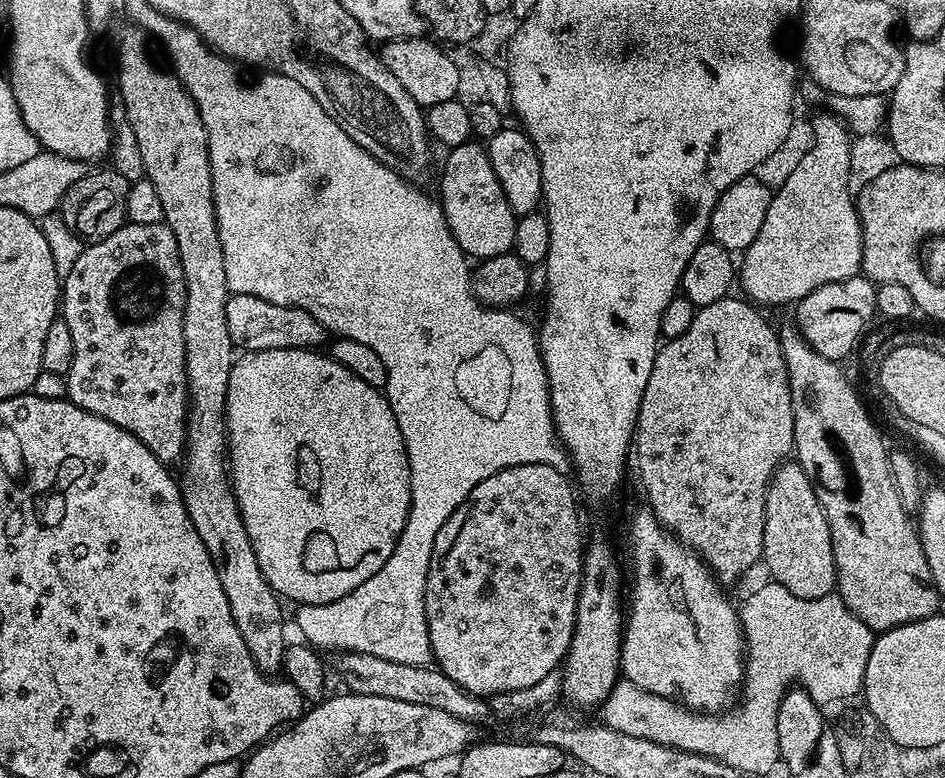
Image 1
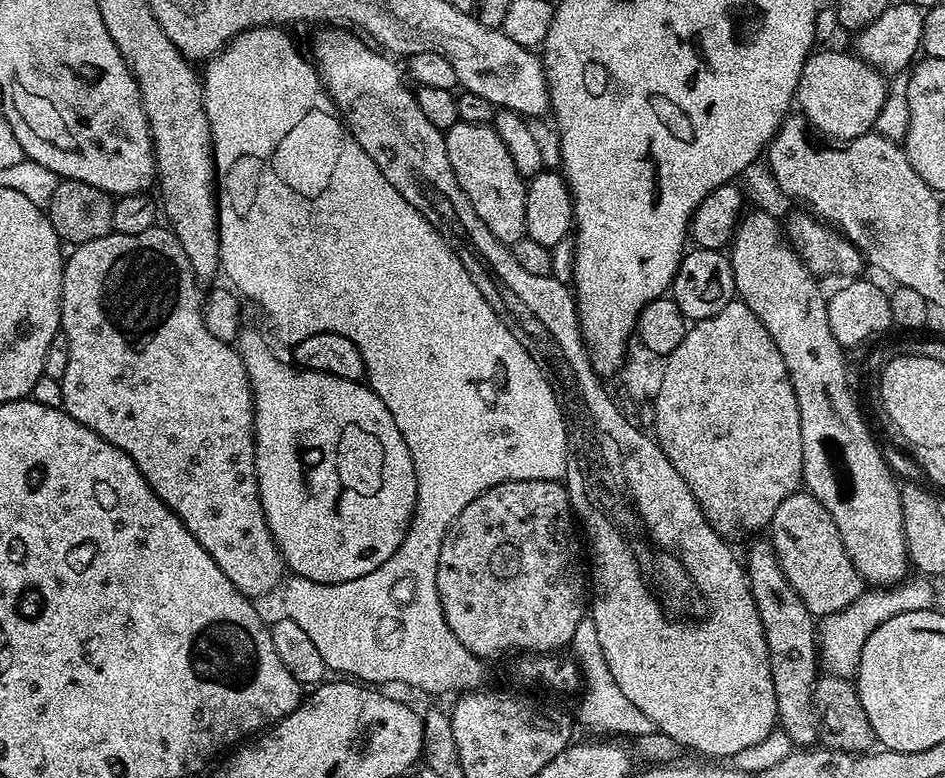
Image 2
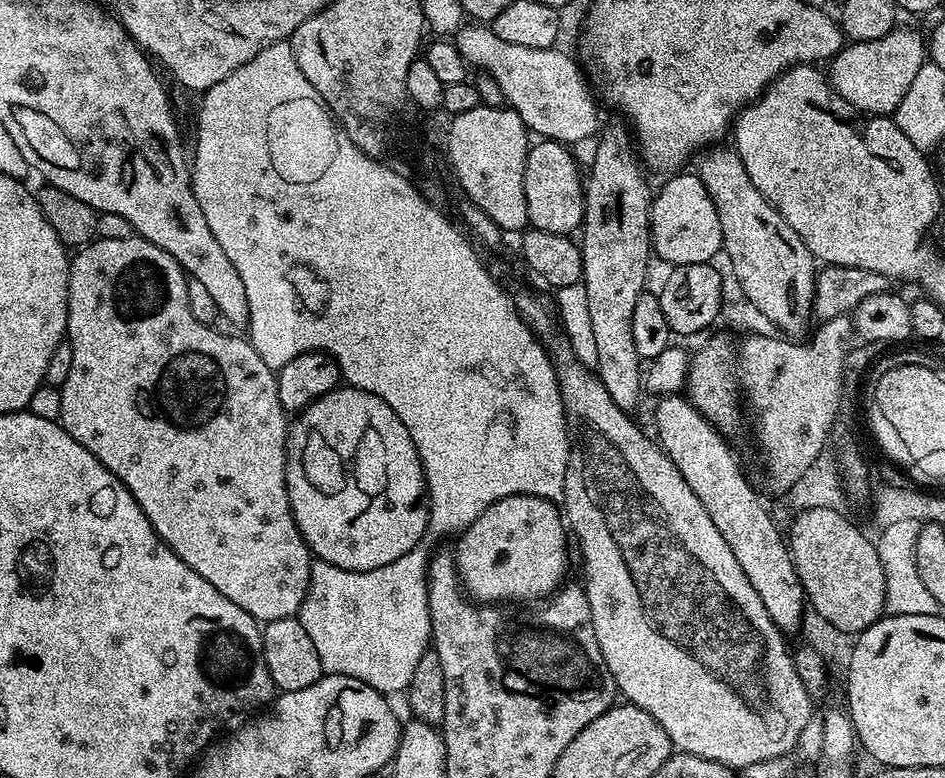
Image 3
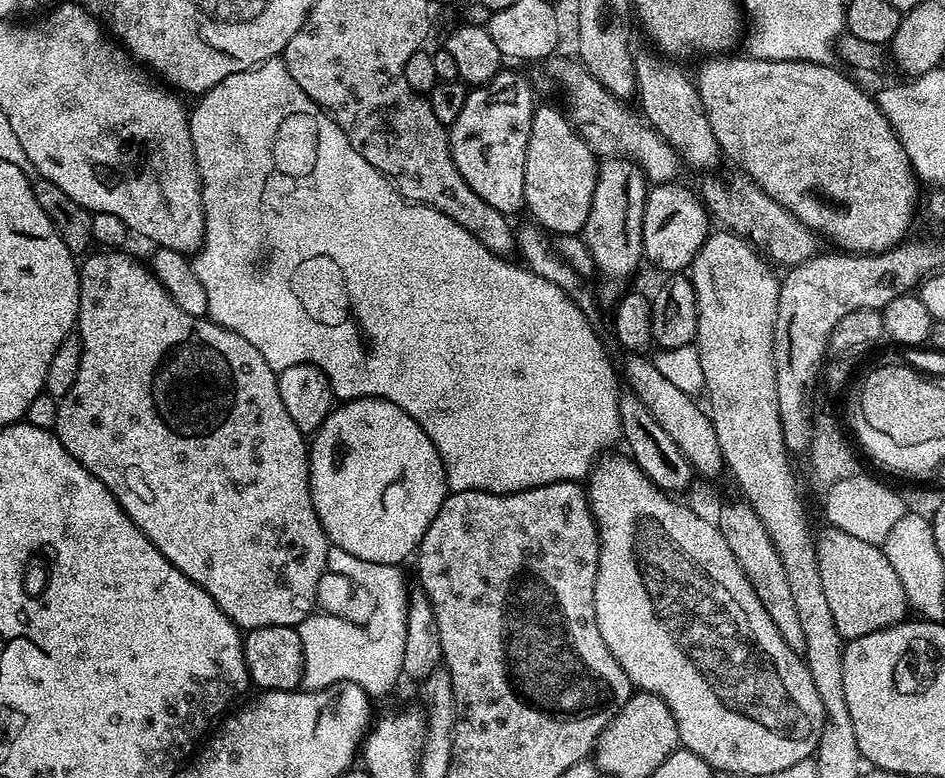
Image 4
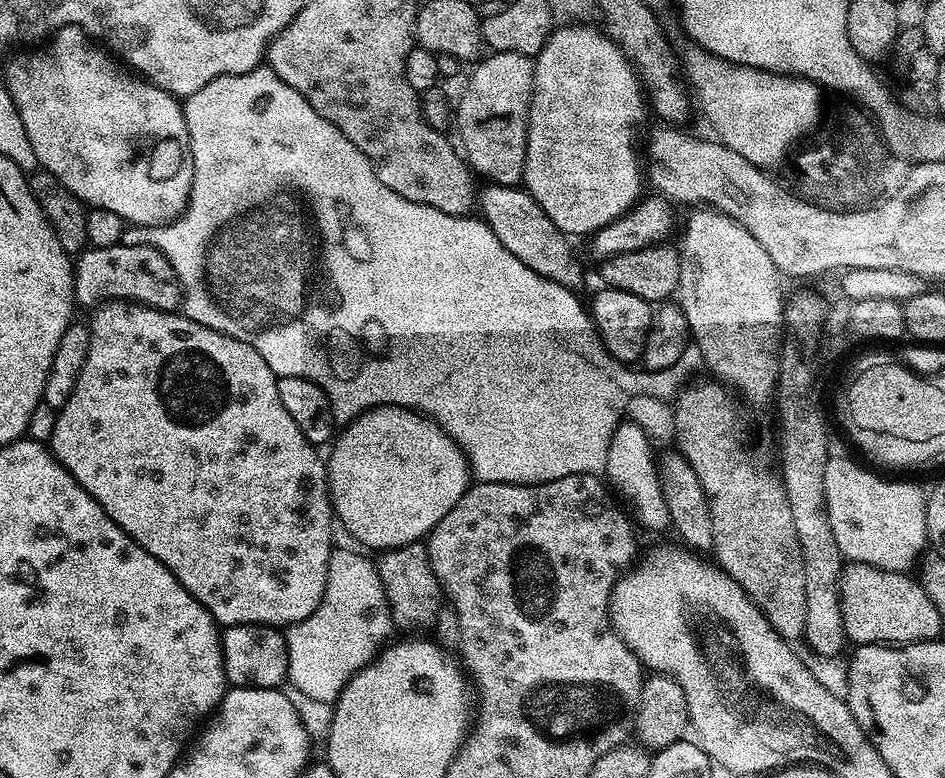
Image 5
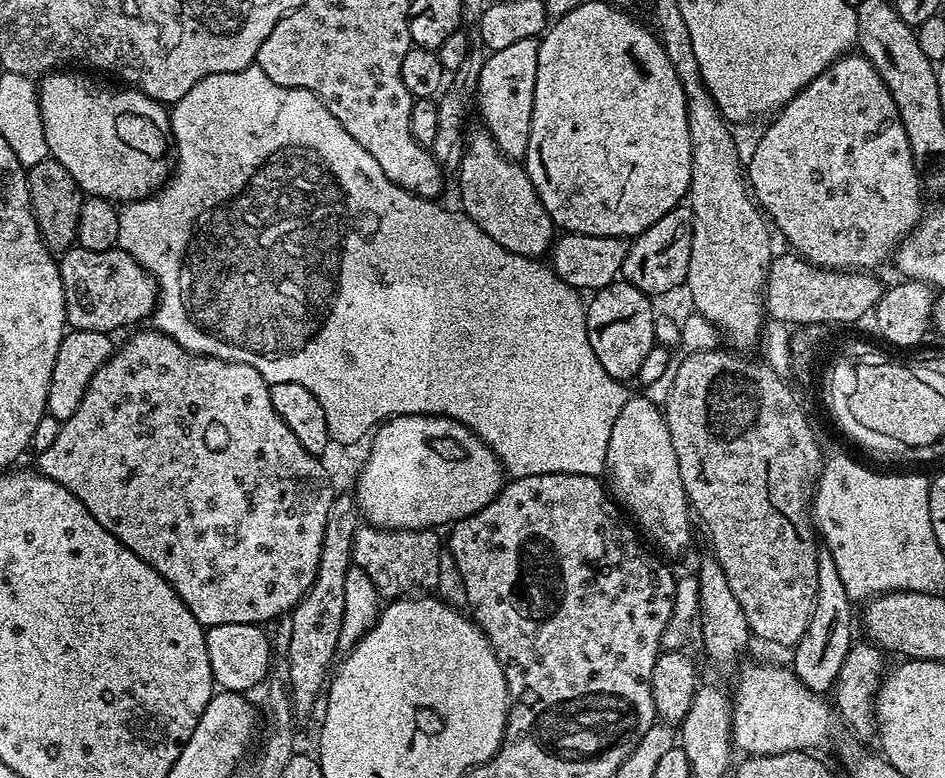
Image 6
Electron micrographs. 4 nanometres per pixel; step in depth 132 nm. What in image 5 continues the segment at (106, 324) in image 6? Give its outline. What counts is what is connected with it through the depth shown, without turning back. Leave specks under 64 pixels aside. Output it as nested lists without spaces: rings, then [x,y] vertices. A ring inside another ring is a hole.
[[[121,242],[109,248],[89,247],[79,253],[74,264],[76,304],[95,305],[101,298],[117,298],[122,302],[144,304],[147,308],[157,308],[163,312],[177,311],[184,303],[184,289],[180,286],[174,266],[170,266],[168,259],[151,244],[128,243]]]

